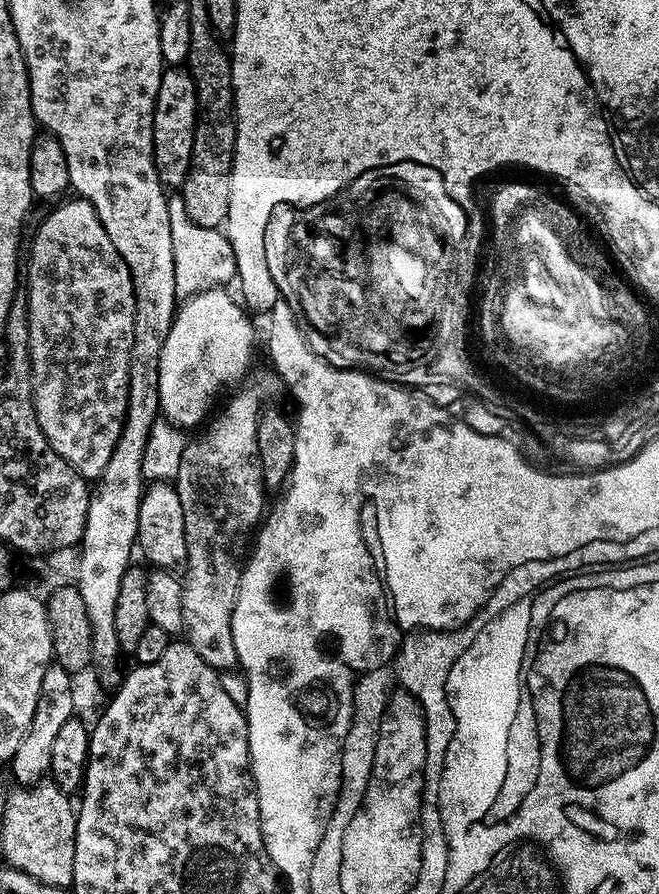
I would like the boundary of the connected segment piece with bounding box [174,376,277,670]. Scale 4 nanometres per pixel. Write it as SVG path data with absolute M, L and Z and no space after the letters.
M260 376L253 384L237 387L227 397L228 405L211 417L208 432L193 440L191 437L185 443L182 463L178 465L174 481L185 515L188 561L182 579L186 640L206 663L217 670L235 669L238 664L232 611L240 585L240 572L250 551L250 537L257 531L266 512L266 489L262 462L258 458L258 422L266 404L264 399L276 388L277 381L273 380Z

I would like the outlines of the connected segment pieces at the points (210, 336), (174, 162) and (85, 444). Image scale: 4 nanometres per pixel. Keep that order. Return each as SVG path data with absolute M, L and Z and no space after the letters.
M217 286L181 299L166 342L162 342L162 358L158 362L158 412L175 428L189 430L195 424L203 425L217 407L216 399L235 389L252 364L252 351L256 348L253 317L228 290Z
M180 66L165 67L158 86L152 119L152 157L158 170L158 178L165 189L179 189L190 170L196 114L196 83L192 81L192 75Z
M79 198L65 199L36 228L36 237L31 237L32 261L26 264L26 291L28 294L28 329L30 330L30 358L32 359L32 401L36 407L38 426L42 434L46 434L46 442L57 454L70 465L75 472L89 482L100 479L102 470L106 470L106 462L110 462L110 454L114 454L114 446L122 434L122 426L128 409L128 383L130 382L130 350L134 346L134 286L130 278L130 270L126 262L120 259L118 250L114 250L114 242L110 242L110 234L106 234L106 226L98 218L94 206Z

